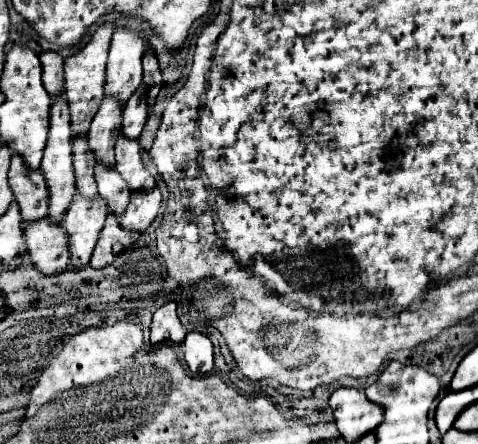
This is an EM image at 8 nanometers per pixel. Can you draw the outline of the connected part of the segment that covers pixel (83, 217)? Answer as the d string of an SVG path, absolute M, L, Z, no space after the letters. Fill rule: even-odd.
M76 194L72 206L68 208L68 214L64 216L64 232L68 236L68 248L70 248L70 268L80 270L88 266L92 250L98 242L100 230L106 220L106 206L100 202L100 196L94 200L80 198Z

